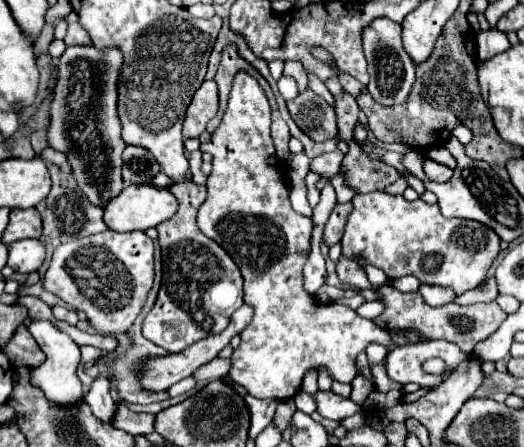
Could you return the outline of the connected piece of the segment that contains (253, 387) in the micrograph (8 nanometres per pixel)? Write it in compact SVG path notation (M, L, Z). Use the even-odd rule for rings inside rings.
M238 72L234 78L234 86L230 92L228 110L222 118L222 124L212 134L212 138L200 146L202 152L212 154L212 174L208 176L208 196L204 204L198 210L198 228L218 242L238 264L242 278L244 278L244 302L254 308L252 322L244 328L240 334L242 342L238 350L232 352L232 368L228 376L242 384L248 394L254 398L272 398L272 400L284 400L298 394L304 376L310 370L328 370L330 378L336 382L352 382L356 376L356 356L366 350L370 342L384 344L390 354L386 358L386 370L390 378L394 378L400 384L416 382L418 386L438 386L442 384L454 368L460 364L460 360L466 358L464 352L452 342L446 340L430 340L422 344L410 344L410 346L394 346L388 332L382 330L382 326L374 324L372 320L360 318L352 308L342 306L338 302L322 304L312 294L304 290L304 278L302 268L306 264L306 258L310 254L310 240L312 240L312 218L306 218L292 210L288 200L286 182L286 170L282 170L282 162L276 158L274 142L270 136L270 104L260 88L260 84L246 72ZM428 358L442 358L446 362L446 370L440 376L426 374L422 368L422 362Z

